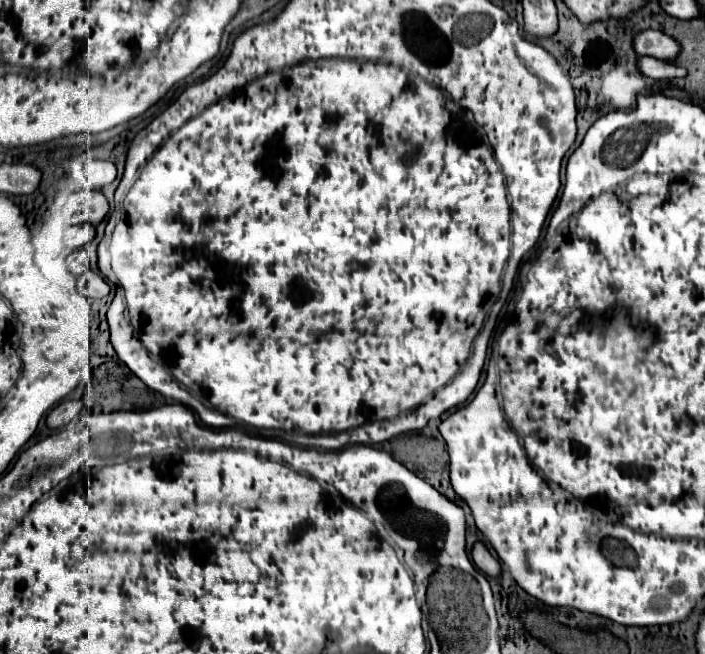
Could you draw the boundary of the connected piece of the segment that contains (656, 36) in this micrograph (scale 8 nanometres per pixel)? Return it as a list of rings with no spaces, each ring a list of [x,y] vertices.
[[[643,30],[633,36],[633,50],[639,56],[673,60],[679,54],[679,44],[659,30]]]

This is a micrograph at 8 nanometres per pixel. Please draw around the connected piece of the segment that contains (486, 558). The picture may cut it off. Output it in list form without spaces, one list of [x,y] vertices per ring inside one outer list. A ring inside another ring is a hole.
[[[475,542],[473,550],[471,550],[471,556],[473,556],[473,562],[477,564],[477,568],[483,570],[485,574],[489,574],[489,576],[497,576],[499,574],[499,562],[489,554],[485,544]]]

